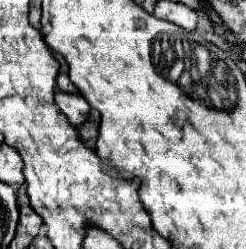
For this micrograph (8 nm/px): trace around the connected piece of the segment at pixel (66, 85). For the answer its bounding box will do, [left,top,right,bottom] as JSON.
[54,53,80,95]

